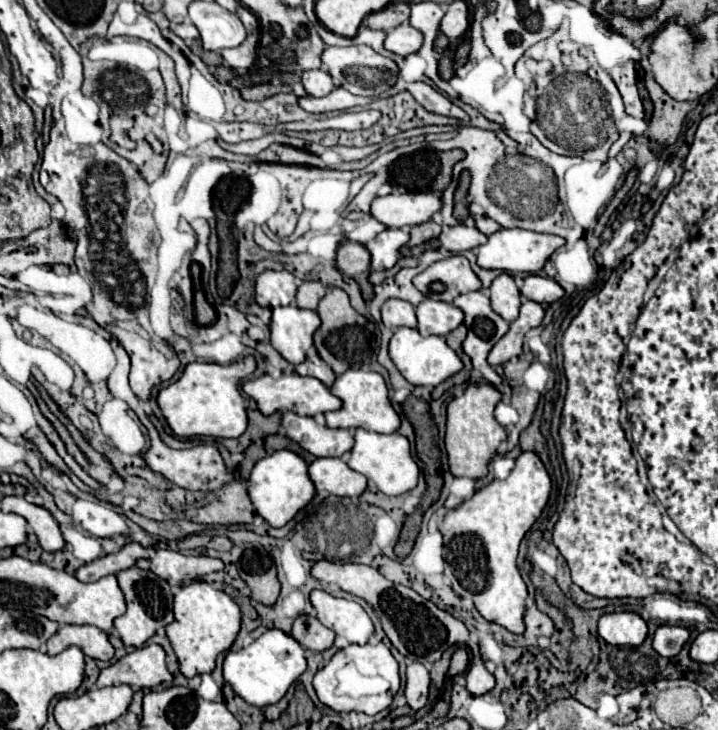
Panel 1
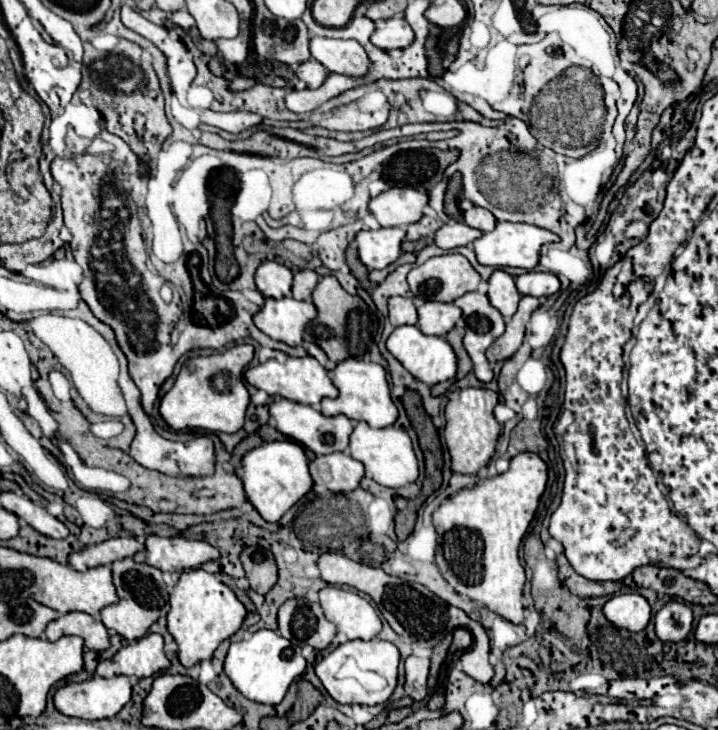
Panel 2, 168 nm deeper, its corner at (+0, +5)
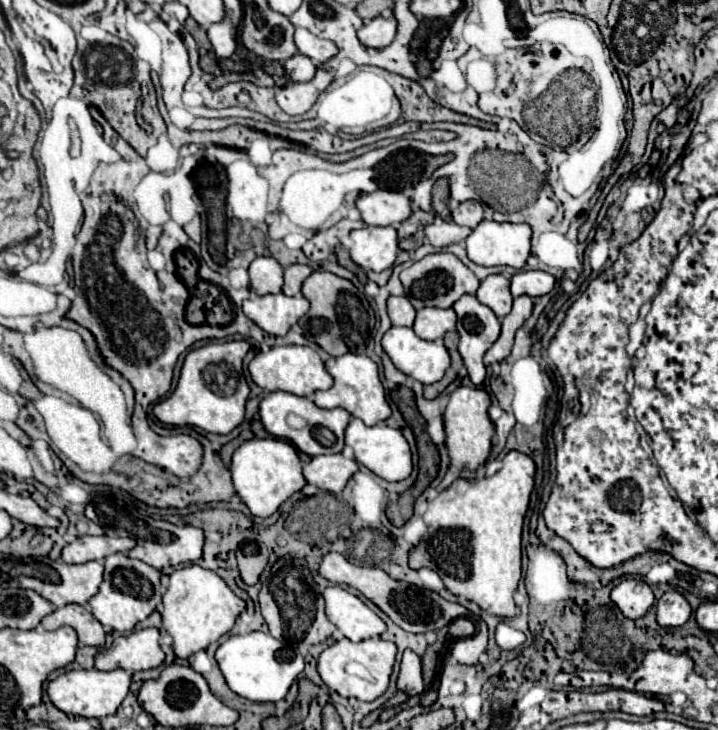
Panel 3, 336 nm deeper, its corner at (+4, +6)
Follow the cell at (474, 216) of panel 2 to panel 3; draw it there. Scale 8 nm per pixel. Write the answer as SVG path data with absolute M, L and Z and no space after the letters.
M466 201L466 203L460 203L460 207L452 211L452 219L458 225L466 225L466 227L474 229L484 219L484 209L478 201Z

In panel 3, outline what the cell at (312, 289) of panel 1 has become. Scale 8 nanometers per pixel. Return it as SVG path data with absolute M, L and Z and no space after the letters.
M290 265L284 269L284 293L286 295L300 295L302 283L306 281L306 277L312 273L312 269L308 265Z

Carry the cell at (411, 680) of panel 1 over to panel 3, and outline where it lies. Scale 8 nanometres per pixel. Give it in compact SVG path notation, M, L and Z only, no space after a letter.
M406 649L402 663L400 663L400 675L398 675L398 689L406 695L422 695L424 693L424 681L422 681L422 659Z

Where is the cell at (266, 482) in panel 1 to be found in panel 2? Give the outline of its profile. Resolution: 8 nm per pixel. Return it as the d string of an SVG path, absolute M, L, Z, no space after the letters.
M292 440L262 442L242 458L242 484L246 498L258 510L266 522L278 522L310 488L312 478L308 474L308 460L300 444Z

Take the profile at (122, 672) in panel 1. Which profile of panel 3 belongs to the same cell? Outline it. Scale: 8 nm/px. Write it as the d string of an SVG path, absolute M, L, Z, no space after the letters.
M158 629L132 631L114 639L108 649L96 653L94 667L98 671L124 669L126 673L136 673L144 669L156 669L164 663L164 651L158 645Z

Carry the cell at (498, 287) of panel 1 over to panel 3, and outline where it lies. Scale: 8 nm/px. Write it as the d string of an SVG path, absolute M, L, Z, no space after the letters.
M488 275L478 291L476 297L480 303L488 305L498 319L506 317L512 309L512 293L510 293L510 279L506 279L504 275Z

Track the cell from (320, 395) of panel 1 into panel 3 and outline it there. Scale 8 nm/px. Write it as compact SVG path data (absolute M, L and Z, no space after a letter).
M298 345L272 347L266 353L258 353L250 361L248 371L252 381L266 391L288 391L300 397L312 397L316 391L324 391L332 387L332 377L324 369L324 363L318 357L318 353L310 347L298 347Z

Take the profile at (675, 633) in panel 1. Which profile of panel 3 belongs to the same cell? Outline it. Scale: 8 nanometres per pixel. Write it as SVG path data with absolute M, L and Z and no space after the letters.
M668 591L656 603L656 621L660 627L680 627L690 619L690 603L678 591Z

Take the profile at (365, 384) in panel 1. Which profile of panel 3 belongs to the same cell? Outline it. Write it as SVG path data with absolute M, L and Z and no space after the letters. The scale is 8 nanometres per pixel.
M346 353L342 357L330 359L326 363L326 371L332 375L334 385L328 391L316 391L314 393L312 401L316 403L316 407L320 407L320 409L342 407L350 415L362 419L366 425L378 425L392 415L392 409L386 401L386 393L384 393L384 387L382 387L382 381L380 381L378 365L370 357Z

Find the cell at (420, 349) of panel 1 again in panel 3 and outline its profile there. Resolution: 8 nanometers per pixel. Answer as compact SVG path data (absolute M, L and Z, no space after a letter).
M390 327L382 337L382 349L402 373L422 385L440 381L450 367L450 355L444 343L420 339L410 327Z

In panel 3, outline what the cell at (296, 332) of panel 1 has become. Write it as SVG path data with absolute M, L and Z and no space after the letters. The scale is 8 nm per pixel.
M252 293L244 301L244 315L270 335L286 335L308 307L306 297L286 297L284 293L258 297Z

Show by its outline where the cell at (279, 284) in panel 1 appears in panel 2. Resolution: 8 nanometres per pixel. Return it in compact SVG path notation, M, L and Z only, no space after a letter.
M262 262L256 270L256 286L264 298L290 296L292 272L278 262Z

